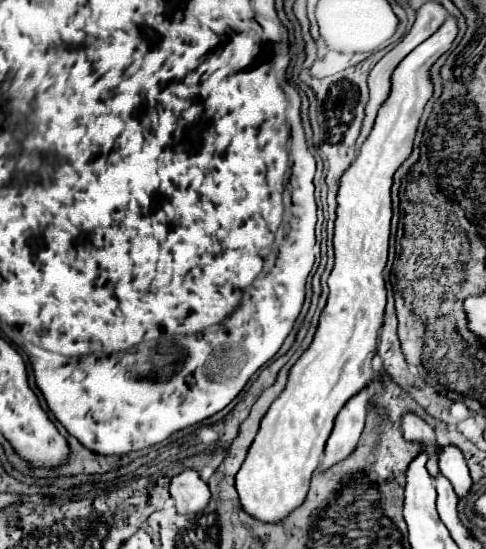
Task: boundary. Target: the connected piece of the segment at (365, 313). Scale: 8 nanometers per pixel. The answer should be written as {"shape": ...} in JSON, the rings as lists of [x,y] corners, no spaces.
{"shape":[[[448,17],[434,35],[422,41],[414,51],[410,51],[400,61],[400,65],[392,75],[390,97],[380,107],[374,129],[364,141],[364,145],[360,147],[360,153],[354,165],[344,173],[340,181],[340,191],[336,197],[338,217],[334,223],[334,269],[328,277],[330,293],[328,293],[326,307],[320,315],[318,329],[314,333],[310,347],[290,367],[286,387],[280,393],[280,397],[270,405],[268,413],[262,417],[258,433],[236,475],[236,489],[240,495],[240,503],[244,511],[254,515],[256,519],[262,519],[268,523],[280,521],[304,501],[306,491],[310,487],[310,477],[320,463],[326,439],[334,427],[334,419],[338,411],[344,407],[346,399],[354,395],[354,391],[360,391],[362,387],[366,387],[366,383],[374,383],[378,377],[378,373],[372,367],[372,359],[376,353],[374,343],[378,339],[378,331],[382,327],[384,307],[386,307],[386,285],[384,285],[382,271],[386,267],[386,257],[388,257],[388,237],[390,237],[390,217],[392,217],[392,199],[390,199],[392,175],[400,167],[400,163],[408,159],[412,151],[416,127],[420,123],[420,115],[424,111],[424,105],[432,97],[432,83],[430,83],[428,69],[444,51],[450,49],[456,33],[458,33],[456,19]]]}

